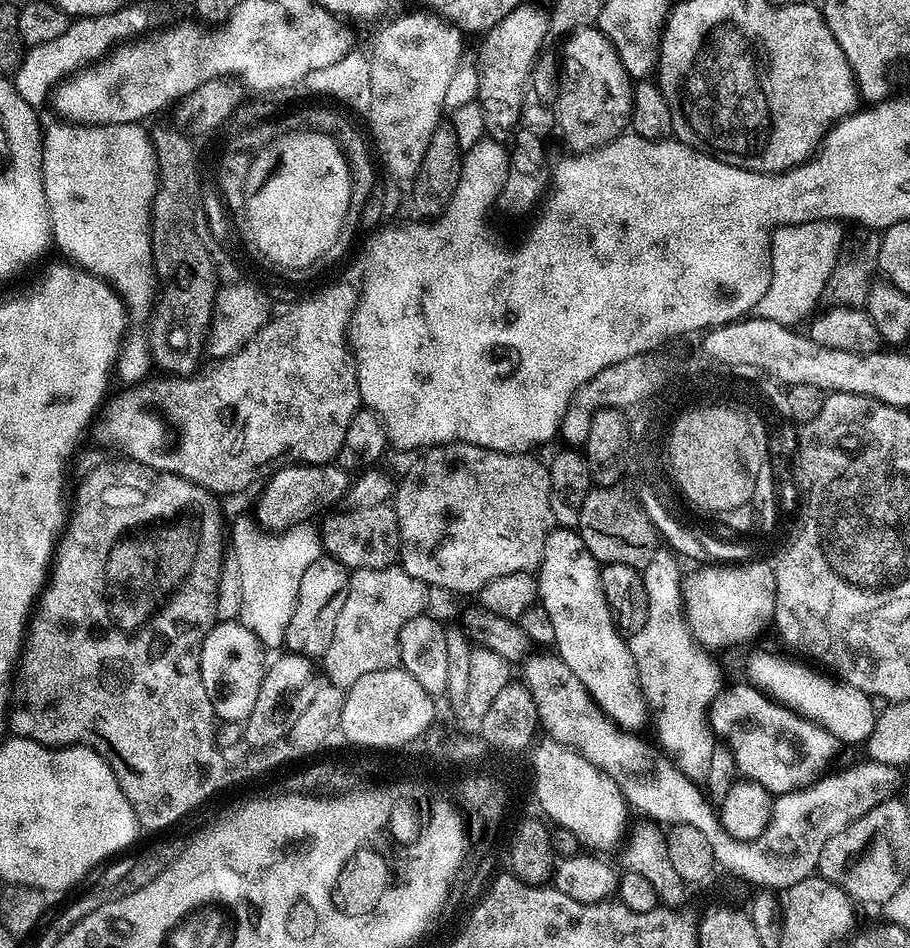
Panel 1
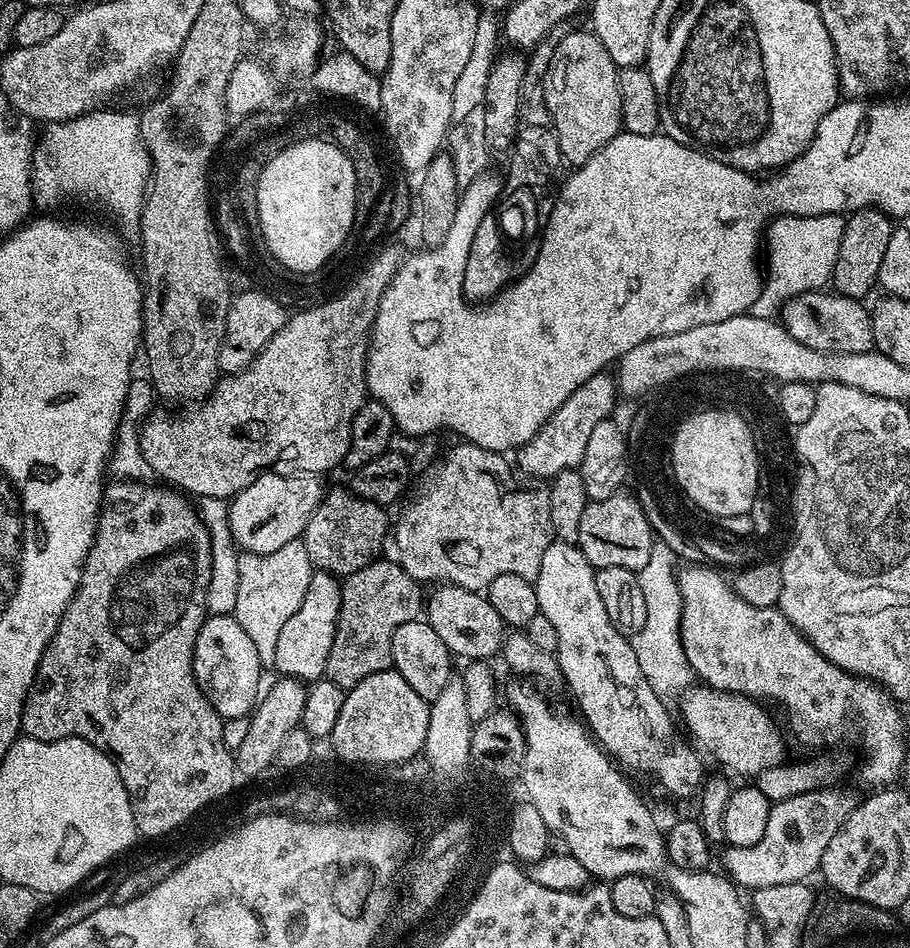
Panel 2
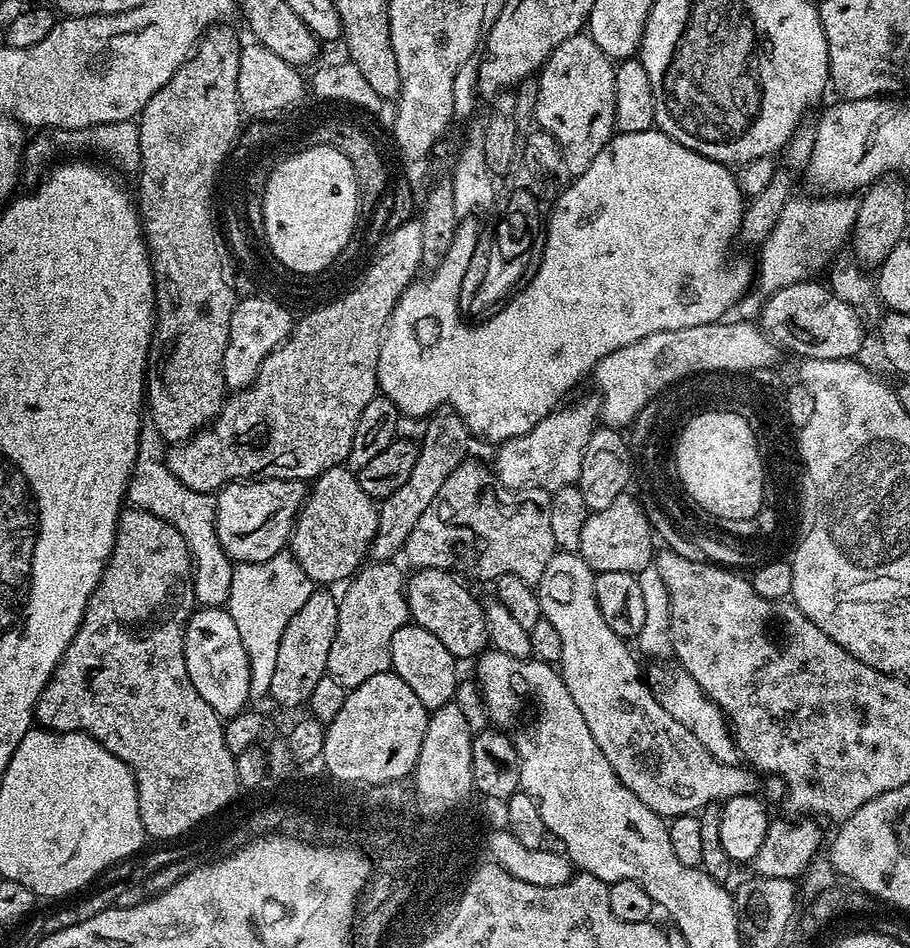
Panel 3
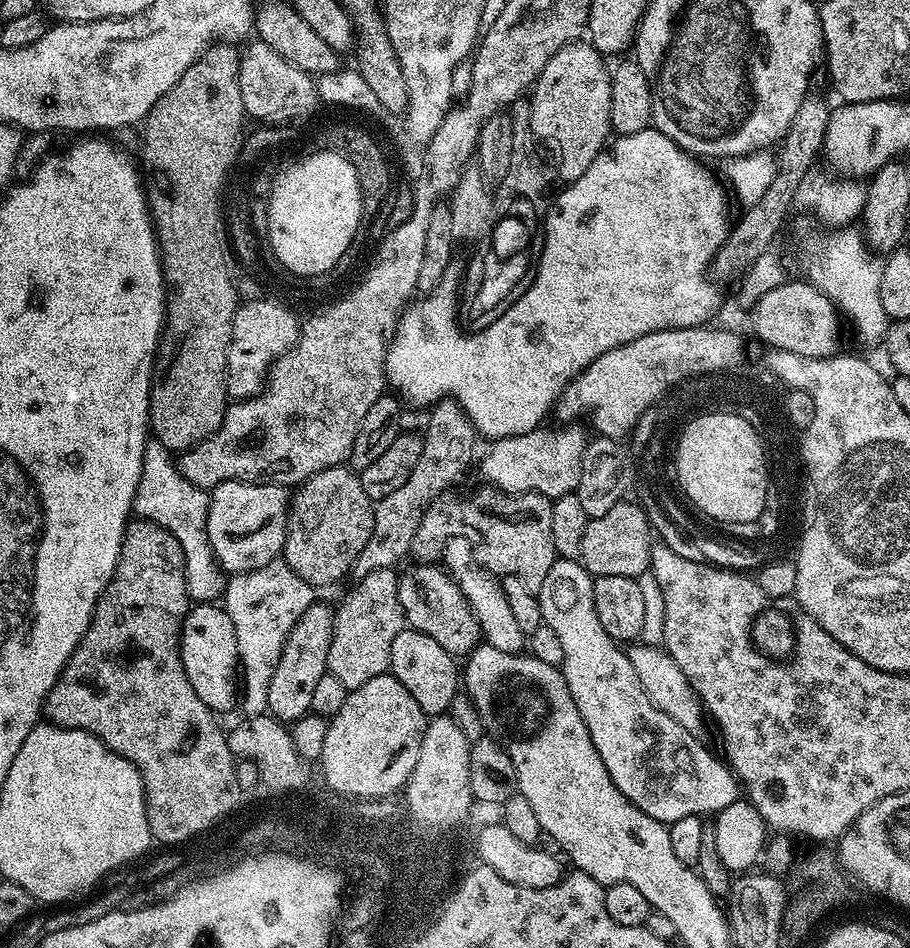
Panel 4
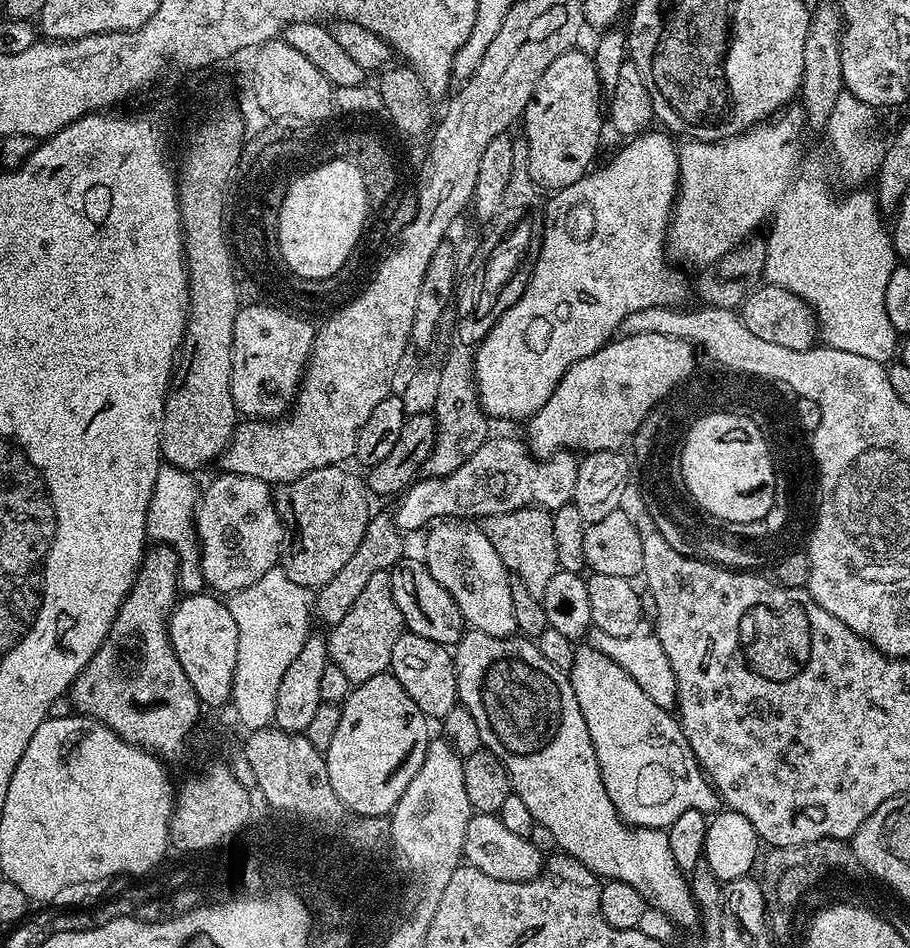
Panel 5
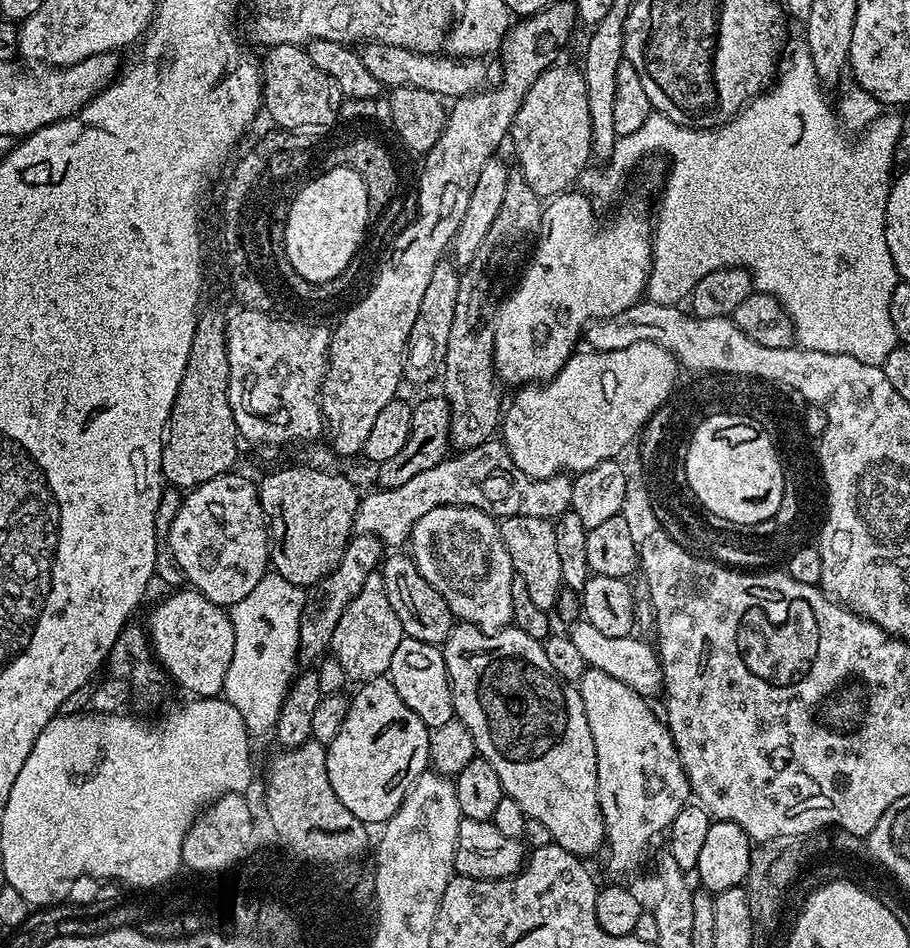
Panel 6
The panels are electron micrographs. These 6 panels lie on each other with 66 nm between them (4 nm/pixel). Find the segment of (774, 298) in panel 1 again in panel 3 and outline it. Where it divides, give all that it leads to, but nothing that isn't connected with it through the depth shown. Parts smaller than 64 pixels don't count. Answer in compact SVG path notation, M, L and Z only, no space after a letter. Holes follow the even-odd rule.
M848 194L843 198L820 198L824 200L808 200L804 204L804 216L791 216L791 214L785 214L778 218L778 222L774 222L774 230L770 230L770 234L764 239L763 244L759 245L758 252L760 252L760 268L758 264L758 271L754 276L754 287L744 293L744 297L738 301L736 305L734 305L734 312L741 321L744 322L752 322L759 317L759 314L762 309L764 309L765 302L768 301L770 297L774 295L778 290L782 290L786 286L790 286L791 284L800 284L803 280L812 280L815 277L815 272L820 272L824 267L828 264L828 259L831 258L832 252L836 252L840 247L845 247L846 241L849 239L852 227L854 226L854 222L856 221L856 215L858 214L858 206L860 205L859 199L855 195Z

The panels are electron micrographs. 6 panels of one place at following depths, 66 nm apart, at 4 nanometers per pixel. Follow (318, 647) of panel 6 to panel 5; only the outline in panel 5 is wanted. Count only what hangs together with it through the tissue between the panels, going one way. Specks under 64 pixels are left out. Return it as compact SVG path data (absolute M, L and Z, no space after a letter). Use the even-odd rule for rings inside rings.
M373 515L366 526L366 534L362 534L362 542L358 542L358 550L354 550L350 562L346 562L346 566L342 566L342 570L338 570L338 574L334 574L334 578L330 578L330 582L326 582L326 586L322 586L315 593L315 619L319 623L321 620L325 626L342 622L342 617L350 611L350 606L354 606L358 594L362 594L362 589L366 587L366 582L370 582L372 575L388 572L397 562L405 559L404 540L405 533L397 528L396 521L391 515Z

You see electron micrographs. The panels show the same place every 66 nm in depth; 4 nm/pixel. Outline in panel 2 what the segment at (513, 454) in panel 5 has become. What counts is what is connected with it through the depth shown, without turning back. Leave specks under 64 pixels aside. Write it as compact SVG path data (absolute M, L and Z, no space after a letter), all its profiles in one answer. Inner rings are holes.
M603 371L594 374L594 378L586 378L586 382L582 382L582 386L578 386L578 390L574 390L574 394L570 394L570 398L566 398L566 402L562 402L558 410L554 410L542 430L538 430L538 434L534 434L530 442L519 448L521 470L532 476L528 478L548 482L568 468L579 469L586 454L586 446L590 442L590 433L594 426L598 426L598 422L613 415L611 412L616 408L616 400L618 401L618 385L615 375Z

